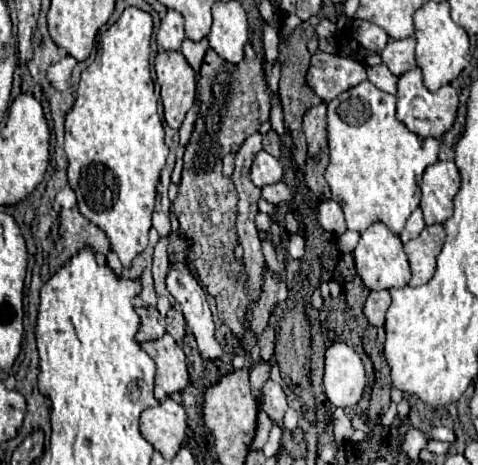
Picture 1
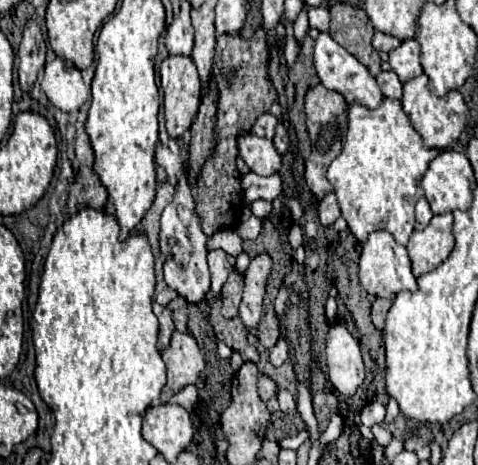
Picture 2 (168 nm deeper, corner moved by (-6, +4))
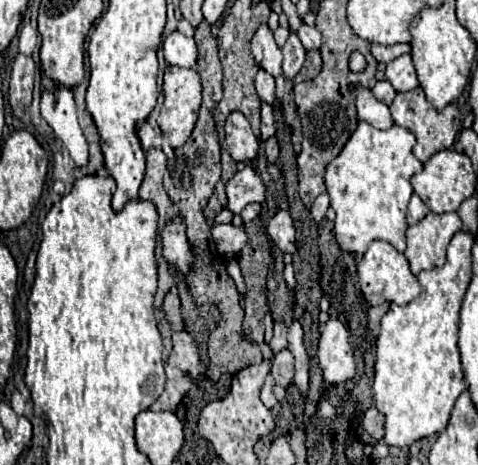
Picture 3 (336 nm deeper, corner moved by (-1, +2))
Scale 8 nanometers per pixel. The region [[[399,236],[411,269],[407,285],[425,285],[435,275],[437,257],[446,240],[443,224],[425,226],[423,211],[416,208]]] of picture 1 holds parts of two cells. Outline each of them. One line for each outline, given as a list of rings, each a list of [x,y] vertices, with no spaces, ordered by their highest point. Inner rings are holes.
[[[416,208],[407,220],[403,231],[399,233],[402,244],[406,244],[410,239],[415,239],[417,235],[420,235],[420,232],[424,230],[424,228],[425,222],[423,218],[423,211]]]
[[[437,224],[425,226],[420,235],[403,244],[411,269],[411,278],[407,285],[410,287],[425,285],[434,277],[437,257],[442,251],[444,240],[446,233],[443,224]]]

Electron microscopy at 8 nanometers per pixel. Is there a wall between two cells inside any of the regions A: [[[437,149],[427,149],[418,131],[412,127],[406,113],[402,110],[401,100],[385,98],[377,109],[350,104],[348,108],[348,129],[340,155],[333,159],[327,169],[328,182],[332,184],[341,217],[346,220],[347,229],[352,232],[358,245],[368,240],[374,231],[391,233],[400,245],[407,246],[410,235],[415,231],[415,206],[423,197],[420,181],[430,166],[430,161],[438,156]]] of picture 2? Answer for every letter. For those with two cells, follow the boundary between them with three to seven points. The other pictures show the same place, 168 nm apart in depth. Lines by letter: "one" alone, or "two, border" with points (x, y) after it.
A: one

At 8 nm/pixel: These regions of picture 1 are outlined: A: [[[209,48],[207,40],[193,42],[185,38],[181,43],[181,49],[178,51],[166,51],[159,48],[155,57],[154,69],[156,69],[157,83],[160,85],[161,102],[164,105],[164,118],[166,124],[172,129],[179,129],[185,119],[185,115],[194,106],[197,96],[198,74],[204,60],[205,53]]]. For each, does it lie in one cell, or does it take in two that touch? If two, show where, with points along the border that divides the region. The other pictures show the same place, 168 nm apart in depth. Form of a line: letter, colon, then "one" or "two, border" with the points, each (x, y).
A: two, border (179, 50), (188, 63), (197, 75)

